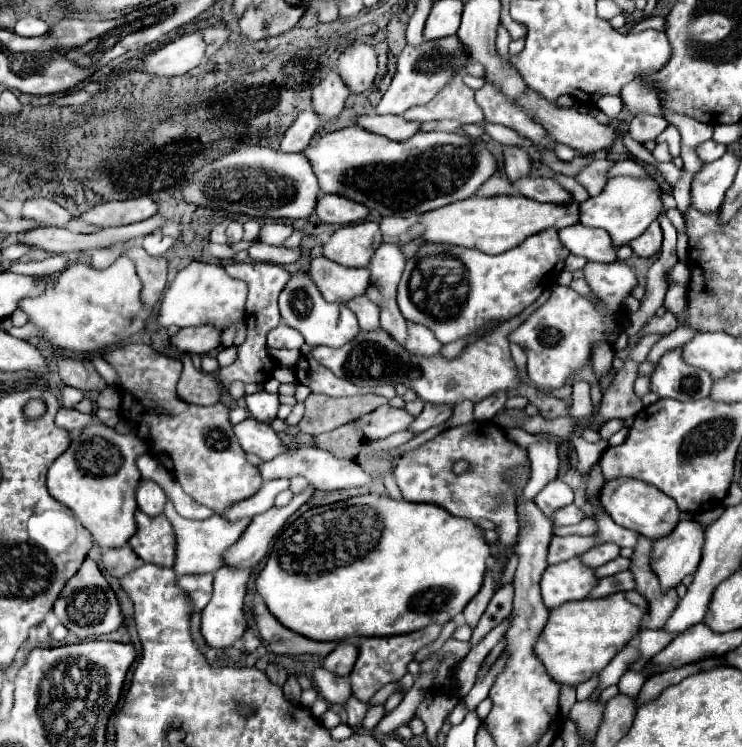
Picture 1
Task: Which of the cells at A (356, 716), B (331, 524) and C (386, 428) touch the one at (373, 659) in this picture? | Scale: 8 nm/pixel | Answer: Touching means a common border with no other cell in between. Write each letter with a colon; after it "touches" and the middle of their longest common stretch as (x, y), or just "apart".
A: touches (359, 699)
B: touches (399, 634)
C: apart

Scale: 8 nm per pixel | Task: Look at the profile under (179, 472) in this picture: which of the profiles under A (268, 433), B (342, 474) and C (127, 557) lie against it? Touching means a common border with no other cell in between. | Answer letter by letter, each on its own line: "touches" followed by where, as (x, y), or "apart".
A: touches (237, 440)
B: touches (260, 474)
C: apart

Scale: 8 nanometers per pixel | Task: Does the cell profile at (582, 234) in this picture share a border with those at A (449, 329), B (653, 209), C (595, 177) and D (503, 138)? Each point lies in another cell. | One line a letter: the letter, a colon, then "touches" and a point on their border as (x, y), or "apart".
A: touches (562, 243)
B: touches (602, 229)
C: apart
D: apart

